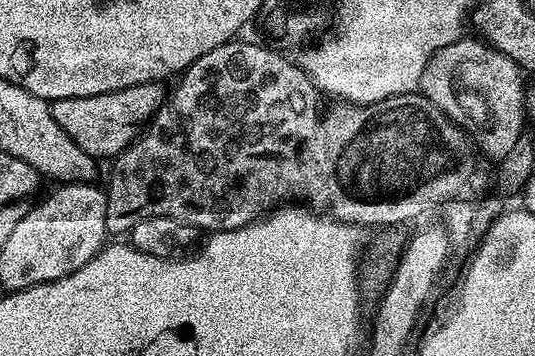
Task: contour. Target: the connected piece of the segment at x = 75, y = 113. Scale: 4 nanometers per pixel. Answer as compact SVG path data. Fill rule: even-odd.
M152 81L103 95L59 99L50 104L49 110L55 123L59 123L59 127L63 127L67 135L71 135L73 142L88 157L113 159L132 141L137 140L143 126L159 111L159 107L165 102L167 96L165 87L164 84Z

